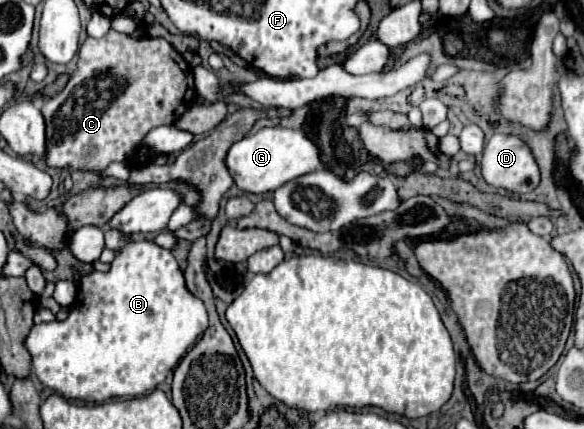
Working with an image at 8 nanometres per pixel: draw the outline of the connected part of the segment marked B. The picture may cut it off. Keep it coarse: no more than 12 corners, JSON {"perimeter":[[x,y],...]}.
{"perimeter":[[107,232],[25,338],[69,400],[155,390],[207,330],[175,256]]}

